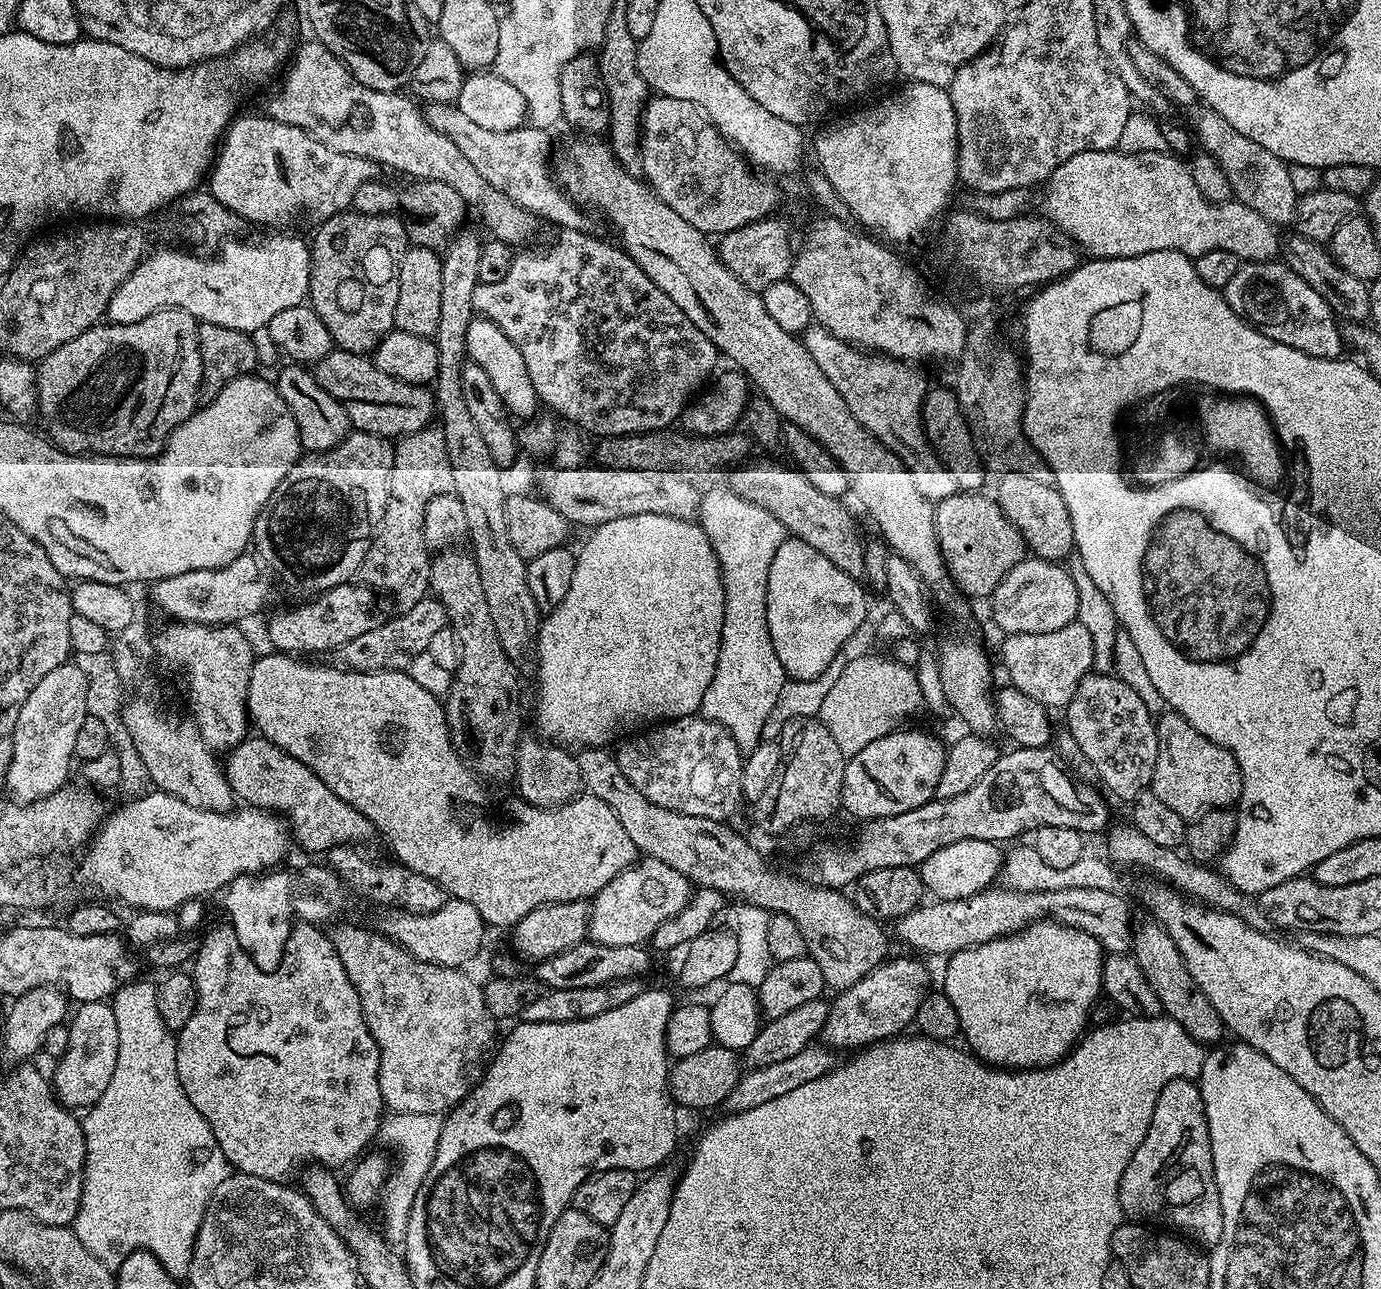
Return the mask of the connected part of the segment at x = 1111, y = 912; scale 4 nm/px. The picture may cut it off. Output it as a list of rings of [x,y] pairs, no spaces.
[[[993,886],[985,888],[984,891],[974,894],[970,898],[936,900],[931,902],[932,904],[921,903],[919,908],[895,921],[894,928],[910,947],[917,948],[920,952],[929,952],[932,956],[947,958],[954,952],[961,952],[1003,936],[1015,936],[1017,932],[1024,931],[1029,924],[1034,924],[1037,920],[1049,919],[1056,921],[1057,924],[1065,924],[1090,934],[1098,941],[1105,953],[1124,954],[1132,947],[1134,919],[1132,920],[1131,914],[1128,913],[1127,902],[1120,895],[1119,891],[1107,892],[1093,888],[1063,888],[1049,892],[1014,892],[1011,888]]]

